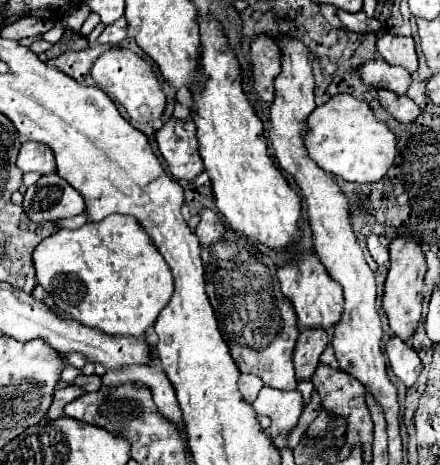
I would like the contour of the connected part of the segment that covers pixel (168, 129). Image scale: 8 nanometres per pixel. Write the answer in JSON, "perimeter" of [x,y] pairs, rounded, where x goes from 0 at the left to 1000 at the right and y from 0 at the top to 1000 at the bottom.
{"perimeter":[[[384,256],[357,282],[357,308],[398,385],[439,389],[452,372],[461,372],[461,346],[448,329],[448,290],[439,260]]]}

